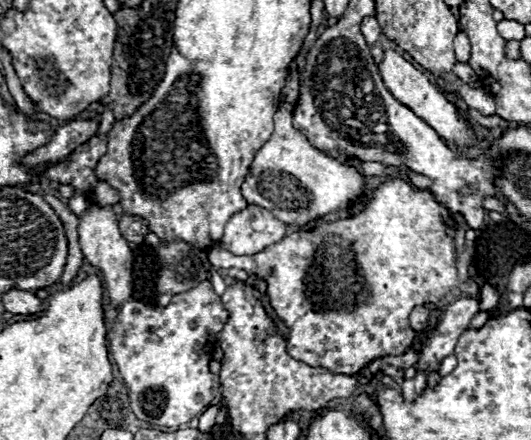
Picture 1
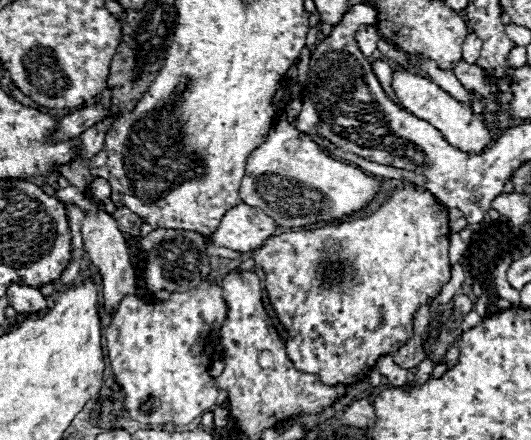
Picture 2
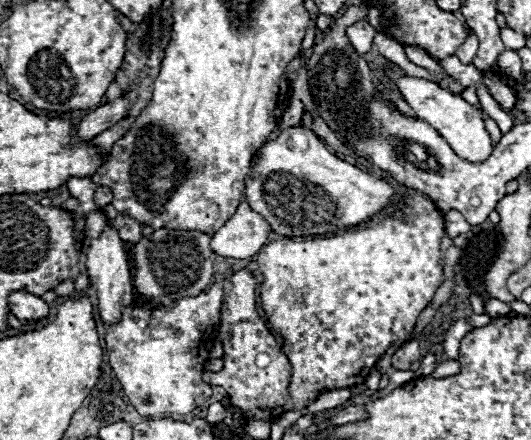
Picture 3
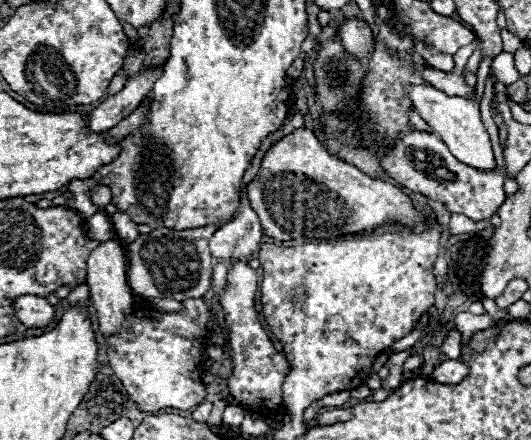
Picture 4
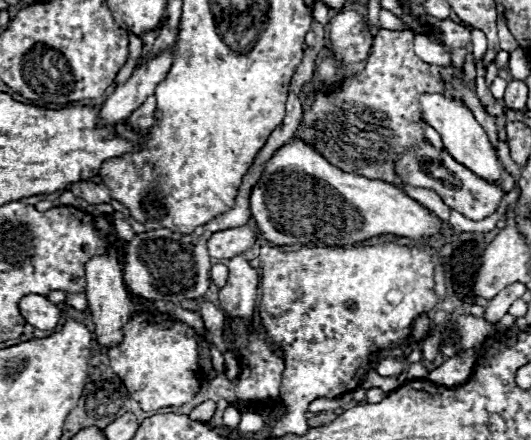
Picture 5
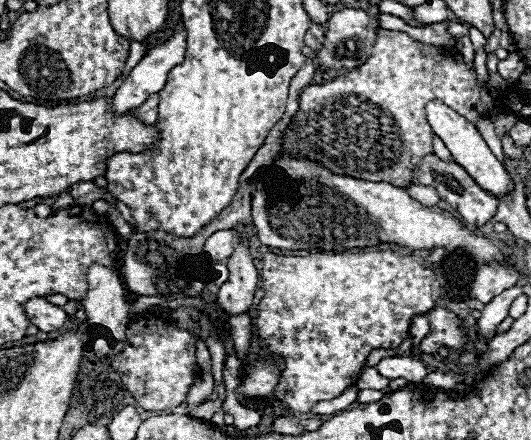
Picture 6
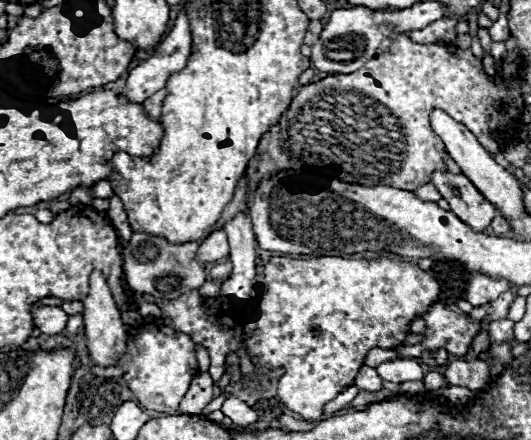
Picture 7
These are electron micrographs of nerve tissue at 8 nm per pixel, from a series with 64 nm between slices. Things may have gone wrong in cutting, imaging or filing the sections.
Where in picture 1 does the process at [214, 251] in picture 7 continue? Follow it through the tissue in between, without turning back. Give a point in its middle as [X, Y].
[247, 233]

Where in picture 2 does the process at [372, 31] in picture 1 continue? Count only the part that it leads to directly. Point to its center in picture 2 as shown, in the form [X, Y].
[367, 36]

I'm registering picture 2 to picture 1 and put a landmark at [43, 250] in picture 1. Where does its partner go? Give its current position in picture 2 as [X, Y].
[44, 240]

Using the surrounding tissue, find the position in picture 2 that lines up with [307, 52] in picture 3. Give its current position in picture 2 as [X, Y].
[309, 57]

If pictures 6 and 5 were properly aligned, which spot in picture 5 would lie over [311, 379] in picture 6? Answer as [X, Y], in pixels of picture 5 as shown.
[311, 379]

